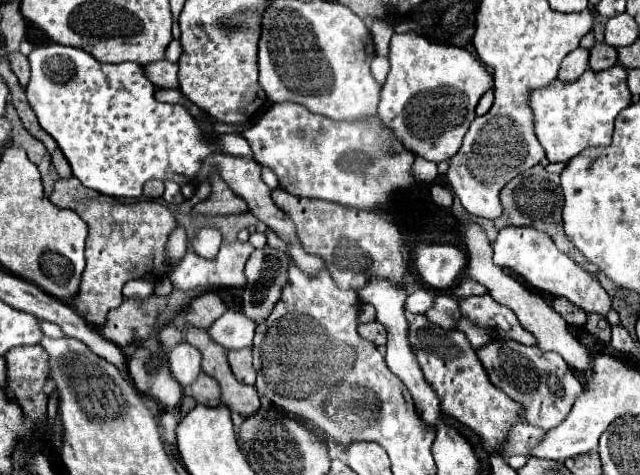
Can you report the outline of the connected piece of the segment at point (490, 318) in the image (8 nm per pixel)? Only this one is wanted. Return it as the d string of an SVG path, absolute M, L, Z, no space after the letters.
M489 294L469 296L465 300L459 300L459 308L461 308L461 320L457 322L457 330L467 334L473 348L479 348L479 346L487 344L489 342L487 338L513 338L513 340L517 340L521 344L527 344L527 346L537 344L535 336L519 324L517 316L509 308L497 304Z

